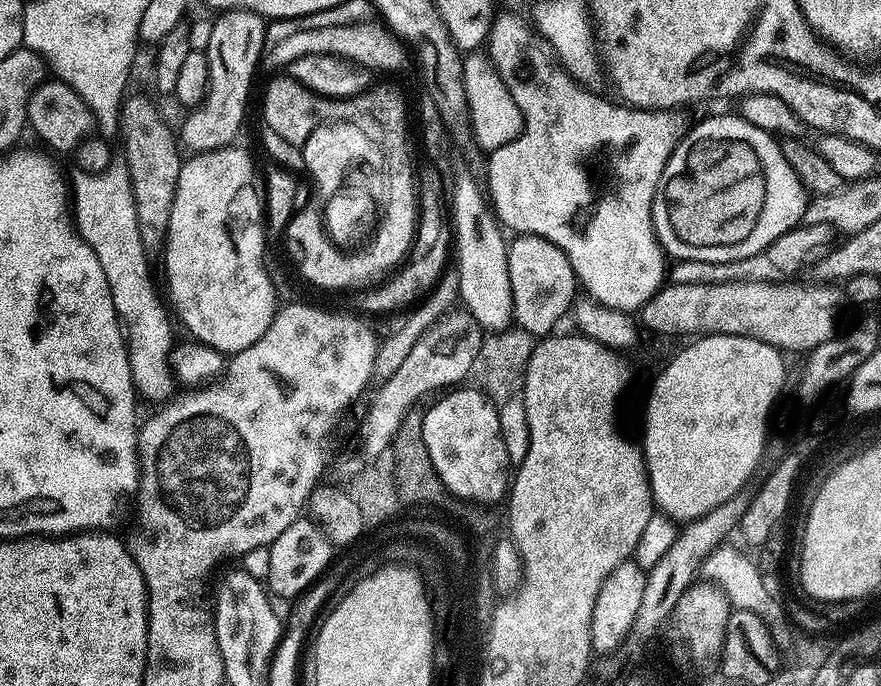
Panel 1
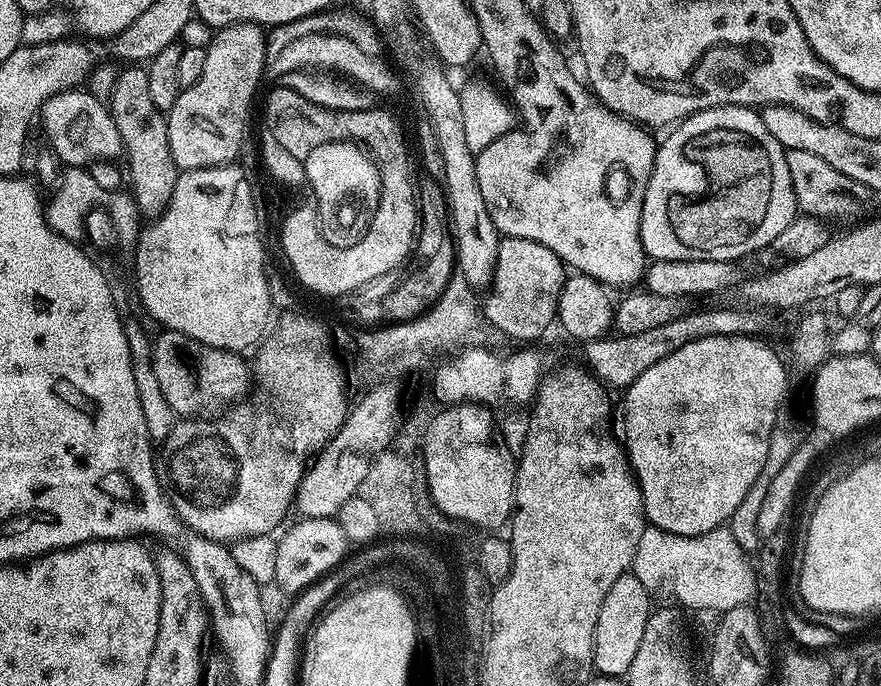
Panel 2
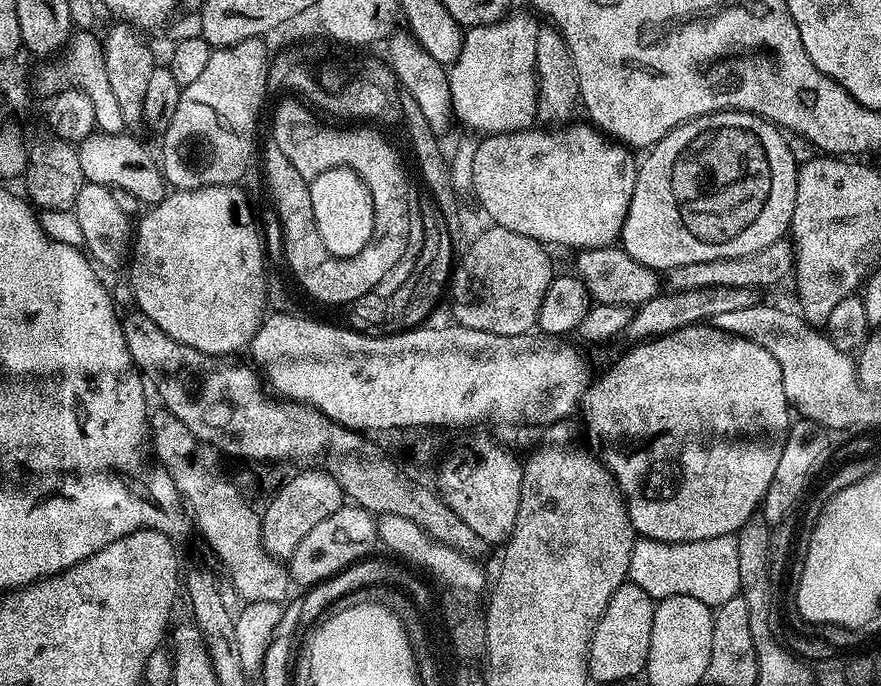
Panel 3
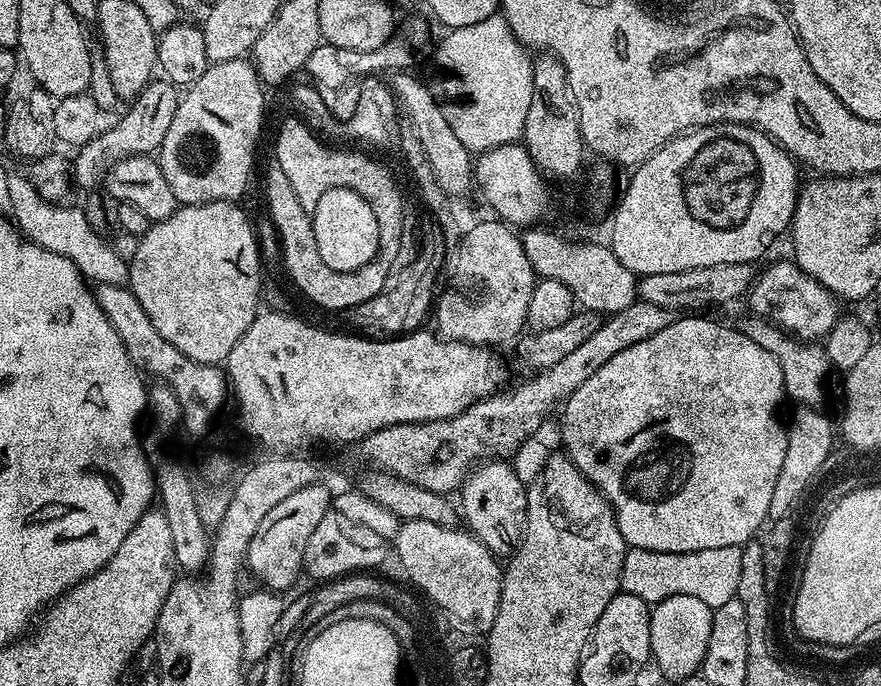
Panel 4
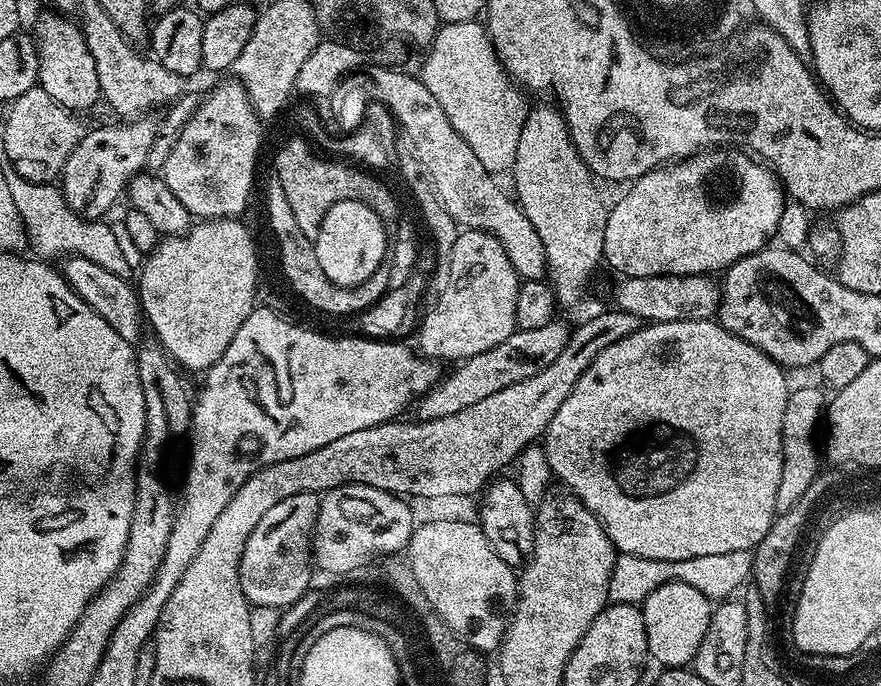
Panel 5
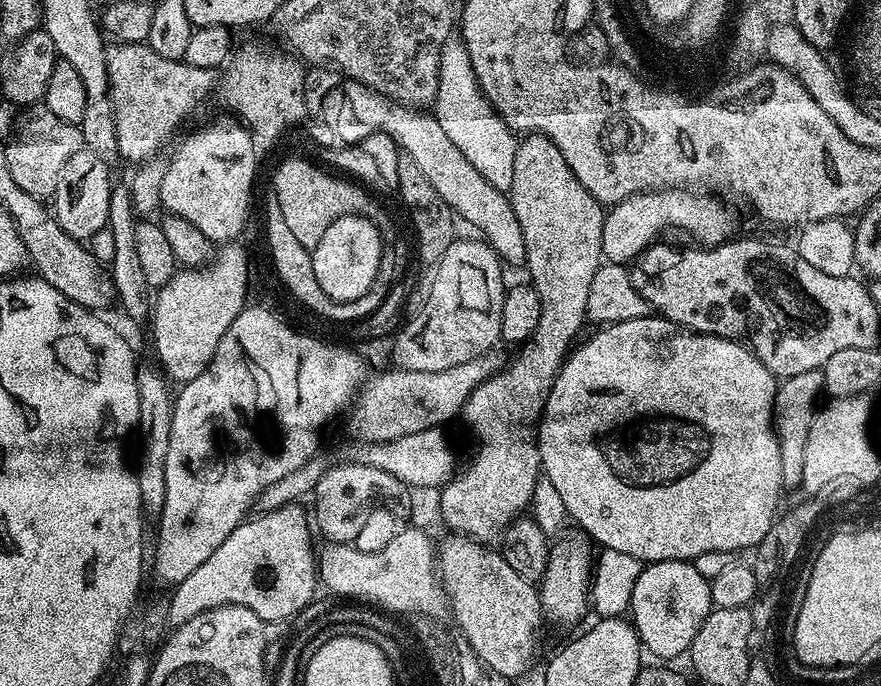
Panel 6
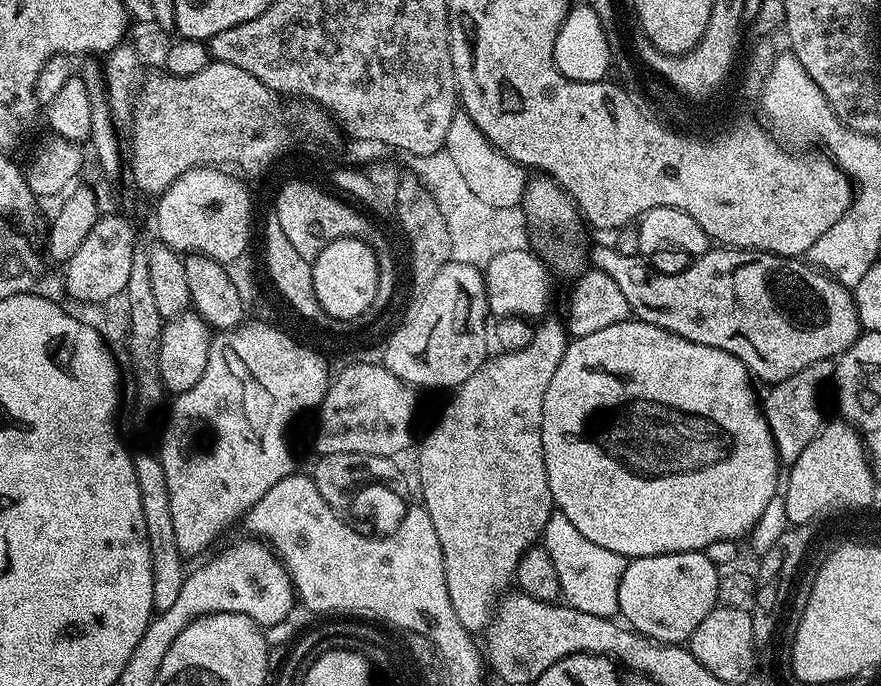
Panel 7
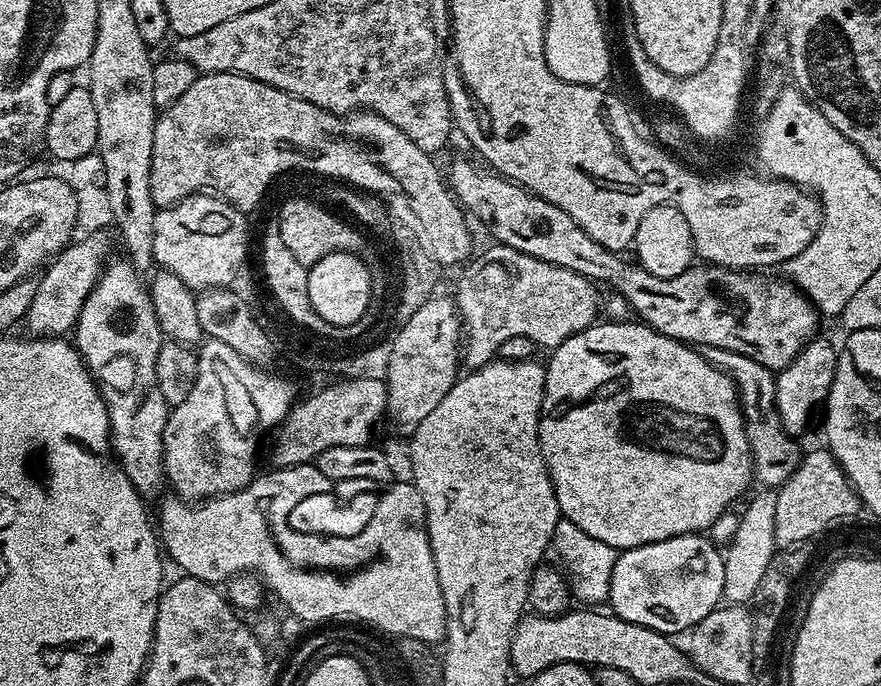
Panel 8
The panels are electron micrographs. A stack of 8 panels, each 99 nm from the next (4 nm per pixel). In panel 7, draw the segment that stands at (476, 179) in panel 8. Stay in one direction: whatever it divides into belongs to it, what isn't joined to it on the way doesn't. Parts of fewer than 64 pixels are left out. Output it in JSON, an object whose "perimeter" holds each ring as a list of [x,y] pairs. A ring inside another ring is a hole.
{"perimeter":[[[712,246],[708,252],[695,257],[689,268],[671,276],[668,272],[647,272],[640,265],[639,255],[612,248],[594,249],[591,267],[614,278],[614,283],[622,289],[622,298],[626,298],[629,313],[635,319],[670,330],[690,342],[734,354],[734,358],[742,361],[757,381],[765,380],[765,385],[782,382],[790,378],[790,374],[806,370],[806,366],[814,366],[814,362],[839,358],[862,335],[855,295],[803,259],[773,252]]]}

